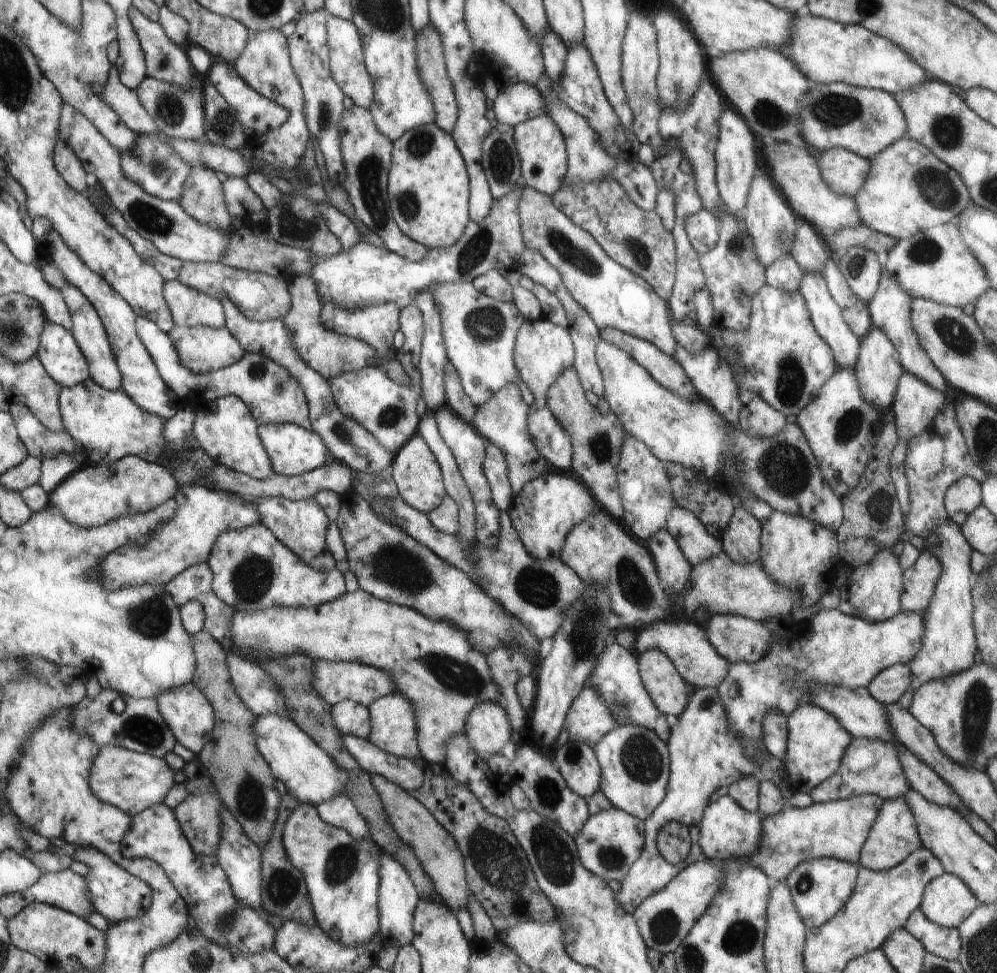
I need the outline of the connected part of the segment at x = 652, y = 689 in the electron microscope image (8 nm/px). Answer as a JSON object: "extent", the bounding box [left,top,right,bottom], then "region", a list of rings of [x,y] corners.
{"extent":[639,650,689,718],"region":[[[659,650],[639,656],[639,672],[647,694],[659,712],[677,718],[689,706],[689,684],[677,672],[675,664]]]}

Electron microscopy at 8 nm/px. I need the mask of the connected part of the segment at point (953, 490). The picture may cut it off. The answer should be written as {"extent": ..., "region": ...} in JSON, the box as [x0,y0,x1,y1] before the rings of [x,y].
{"extent":[945,478,981,526],"region":[[[961,478],[945,494],[945,510],[949,514],[949,520],[957,522],[959,526],[963,526],[967,516],[981,504],[981,484],[975,478]]]}

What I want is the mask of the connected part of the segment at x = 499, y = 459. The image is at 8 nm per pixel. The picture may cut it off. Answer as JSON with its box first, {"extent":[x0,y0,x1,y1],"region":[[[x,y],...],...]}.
{"extent":[483,442,515,512],"region":[[[487,442],[485,452],[487,452],[487,456],[483,462],[483,470],[485,470],[485,476],[487,476],[489,486],[491,486],[491,498],[501,512],[507,512],[511,508],[511,500],[515,494],[511,488],[511,482],[507,478],[507,470],[509,470],[507,456],[493,442]]]}

